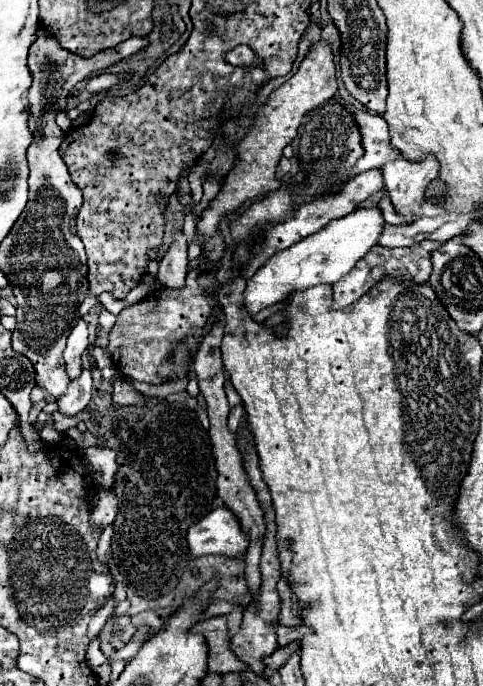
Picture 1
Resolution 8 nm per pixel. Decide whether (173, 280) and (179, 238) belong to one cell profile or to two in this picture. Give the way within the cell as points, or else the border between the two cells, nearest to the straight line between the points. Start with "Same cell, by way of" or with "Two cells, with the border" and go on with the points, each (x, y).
Same cell, by way of (176, 259)

